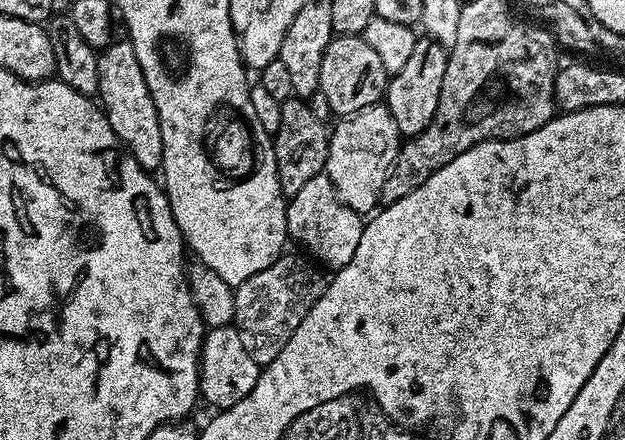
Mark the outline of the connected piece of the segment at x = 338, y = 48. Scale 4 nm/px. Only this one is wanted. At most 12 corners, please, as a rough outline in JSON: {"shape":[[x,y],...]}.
{"shape":[[337,35],[319,92],[338,118],[384,98],[390,76],[364,36]]}

